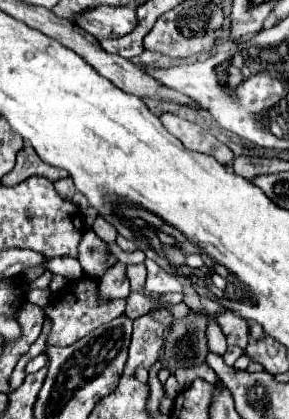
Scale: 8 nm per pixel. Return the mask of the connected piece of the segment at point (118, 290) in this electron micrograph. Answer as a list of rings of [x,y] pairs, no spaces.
[[[116,263],[114,267],[110,267],[102,279],[98,281],[98,293],[102,301],[112,301],[112,299],[124,299],[126,295],[130,295],[130,285],[126,279],[126,265],[124,263]]]

